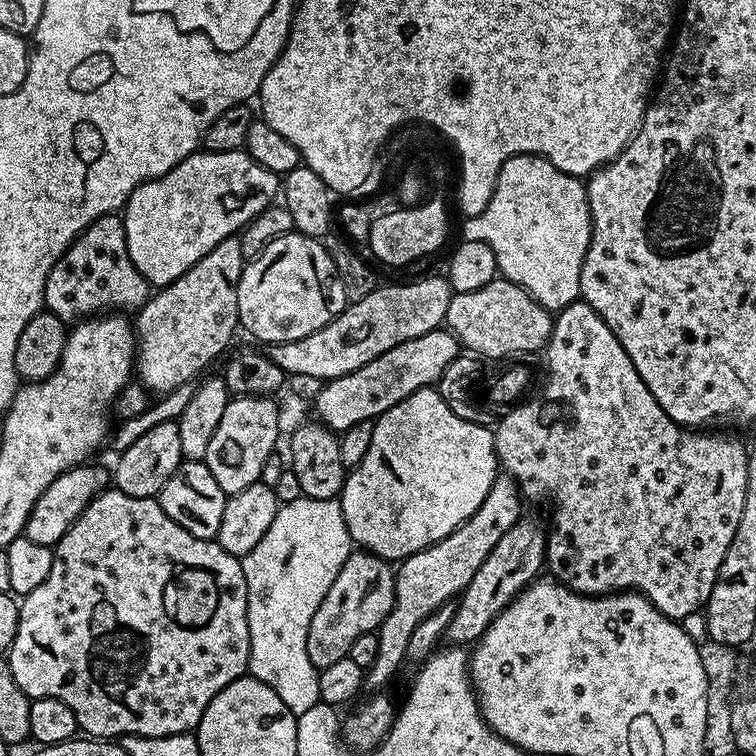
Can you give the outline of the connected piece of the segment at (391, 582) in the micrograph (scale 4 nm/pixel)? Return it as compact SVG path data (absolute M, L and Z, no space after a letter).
M353 550L349 554L346 566L338 570L338 578L328 584L326 598L322 598L322 606L314 610L314 618L308 627L306 654L310 654L310 662L316 669L338 662L348 655L350 646L354 646L354 638L379 629L394 606L395 585L394 568L389 561L363 550Z

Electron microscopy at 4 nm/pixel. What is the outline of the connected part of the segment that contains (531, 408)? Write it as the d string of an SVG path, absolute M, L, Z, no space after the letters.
M577 302L560 309L552 322L546 355L548 381L545 382L540 396L534 397L533 400L525 399L507 409L501 415L504 417L501 418L500 425L499 420L495 425L494 435L499 467L512 477L519 495L525 501L549 500L552 503L552 524L550 520L550 527L547 529L547 571L552 571L549 573L555 579L565 584L571 592L579 592L581 596L607 596L614 592L631 590L646 597L659 612L666 614L670 619L677 622L687 621L687 616L694 615L696 611L699 613L707 605L710 590L714 590L714 582L722 566L722 558L726 558L726 550L730 550L730 542L734 542L734 530L738 530L742 506L746 502L747 447L728 436L707 436L707 431L689 430L675 424L666 414L666 410L658 406L654 394L650 394L638 370L634 370L634 362L630 362L622 342L614 338L610 326L606 326L604 319L589 304Z

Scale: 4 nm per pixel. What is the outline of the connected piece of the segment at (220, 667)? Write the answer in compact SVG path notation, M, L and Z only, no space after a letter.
M109 490L103 492L98 498L94 498L86 506L86 510L74 522L74 526L70 526L70 530L66 530L66 534L54 545L54 555L52 557L52 565L50 566L50 574L46 578L46 582L42 582L42 586L38 586L38 590L34 590L20 604L20 617L18 618L18 630L14 634L14 642L8 647L6 659L8 661L8 669L14 678L14 682L18 682L18 686L32 700L38 698L58 698L62 702L66 702L66 706L70 706L70 710L74 710L74 718L76 719L77 729L85 737L99 738L101 740L111 741L113 738L121 736L149 736L150 738L162 738L163 736L177 736L183 732L191 733L196 725L200 723L202 714L206 710L206 706L213 698L221 692L230 682L234 682L238 677L248 672L248 658L250 656L250 630L248 629L248 603L246 602L246 578L244 577L243 563L237 557L231 556L224 547L216 540L199 540L194 538L194 534L190 534L186 530L182 530L182 526L178 526L178 522L174 522L174 518L170 518L166 514L166 510L162 510L159 499L147 496L146 498L134 498L125 492L117 492Z

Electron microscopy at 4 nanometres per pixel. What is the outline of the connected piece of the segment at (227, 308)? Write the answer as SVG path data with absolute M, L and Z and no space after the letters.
M239 235L226 237L176 281L149 295L147 302L135 313L134 331L138 345L135 371L138 373L139 382L149 393L165 394L184 382L197 379L203 368L210 367L227 350L232 335L238 332L238 282L244 273L245 263Z

